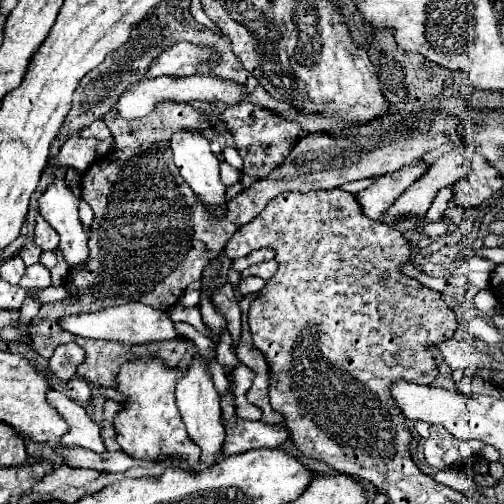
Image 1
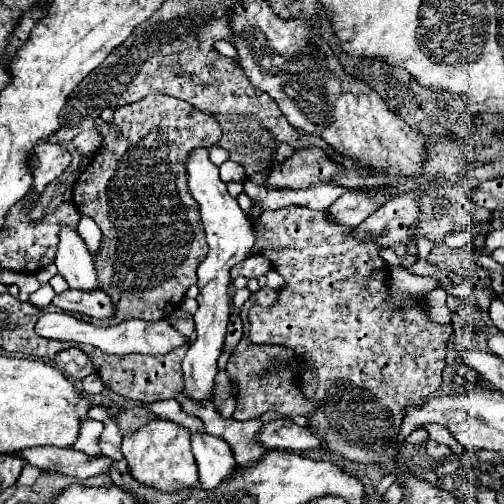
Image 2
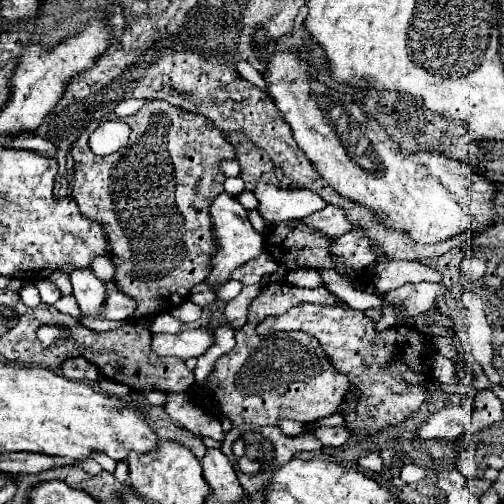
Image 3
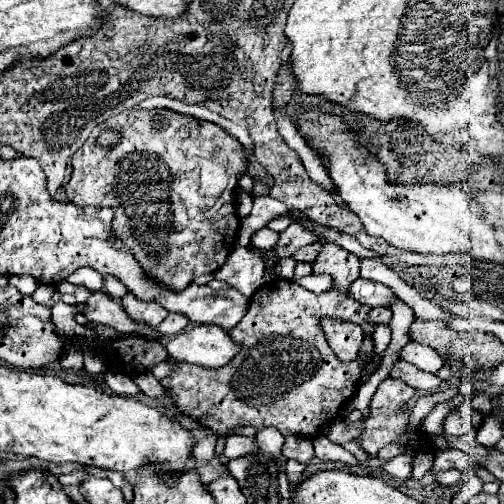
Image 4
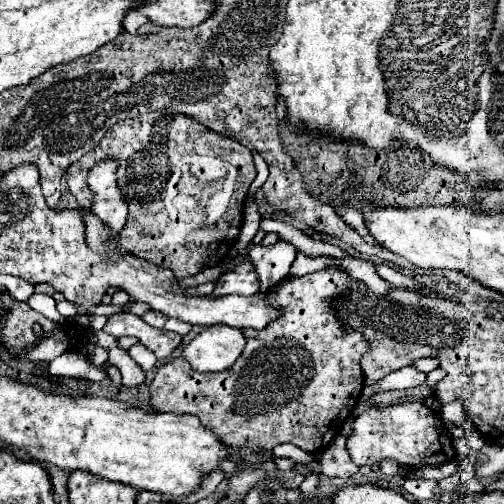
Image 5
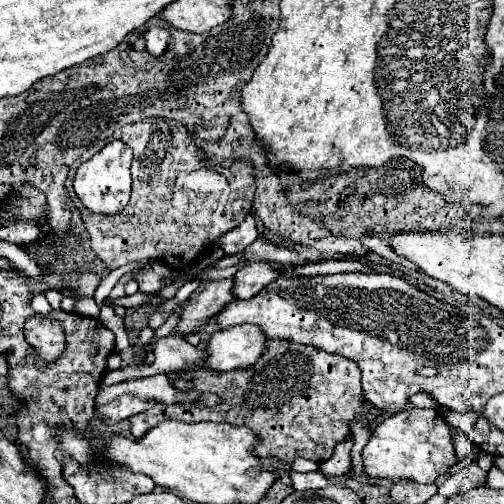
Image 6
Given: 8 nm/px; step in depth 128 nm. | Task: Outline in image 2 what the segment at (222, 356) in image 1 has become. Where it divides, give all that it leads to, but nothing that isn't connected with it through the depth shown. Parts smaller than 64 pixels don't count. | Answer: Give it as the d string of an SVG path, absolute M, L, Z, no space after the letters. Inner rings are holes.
M226 371L218 372L215 376L214 405L224 418L231 418L235 411L236 402L232 398L231 383Z

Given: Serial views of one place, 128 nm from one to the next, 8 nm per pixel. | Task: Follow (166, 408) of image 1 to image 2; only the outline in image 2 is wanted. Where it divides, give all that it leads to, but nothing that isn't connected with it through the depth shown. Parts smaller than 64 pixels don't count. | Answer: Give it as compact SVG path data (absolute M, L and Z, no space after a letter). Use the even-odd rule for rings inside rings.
M158 418L154 422L140 426L132 434L124 436L122 454L130 466L132 476L148 486L154 486L166 492L172 492L176 488L200 486L198 466L190 450L190 430L172 420Z

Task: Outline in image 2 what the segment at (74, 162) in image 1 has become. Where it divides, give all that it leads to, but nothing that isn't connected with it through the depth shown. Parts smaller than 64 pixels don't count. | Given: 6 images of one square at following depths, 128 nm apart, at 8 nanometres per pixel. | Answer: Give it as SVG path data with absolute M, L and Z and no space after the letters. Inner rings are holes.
M40 144L34 154L36 156L30 162L34 166L34 186L26 198L36 198L46 184L70 166L70 152L62 144Z

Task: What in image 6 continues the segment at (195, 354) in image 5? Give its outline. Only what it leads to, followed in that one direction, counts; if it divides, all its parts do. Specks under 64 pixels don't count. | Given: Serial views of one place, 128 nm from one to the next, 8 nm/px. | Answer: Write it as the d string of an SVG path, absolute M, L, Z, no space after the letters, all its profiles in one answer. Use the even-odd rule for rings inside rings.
M252 324L216 330L206 344L206 366L212 370L246 368L258 360L266 336Z

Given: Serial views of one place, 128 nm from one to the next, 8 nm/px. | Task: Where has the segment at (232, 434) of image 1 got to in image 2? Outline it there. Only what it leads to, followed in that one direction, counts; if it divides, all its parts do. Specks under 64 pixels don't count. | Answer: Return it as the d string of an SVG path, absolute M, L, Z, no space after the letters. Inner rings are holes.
M284 418L264 424L258 442L264 448L278 448L278 450L310 450L322 446L322 440L312 436L308 428L302 428L292 420Z

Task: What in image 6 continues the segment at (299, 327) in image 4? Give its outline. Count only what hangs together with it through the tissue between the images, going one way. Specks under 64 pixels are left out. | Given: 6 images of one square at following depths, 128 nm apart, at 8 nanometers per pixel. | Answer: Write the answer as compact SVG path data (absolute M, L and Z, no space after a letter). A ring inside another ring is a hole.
M270 338L268 348L264 350L264 356L252 368L238 368L228 372L217 372L211 369L178 371L168 374L174 382L174 386L183 391L195 390L202 393L214 393L222 402L208 408L208 406L192 406L186 408L184 404L164 404L156 402L146 412L140 412L130 418L132 422L132 434L138 438L146 430L154 428L164 418L176 418L184 422L228 422L232 426L248 426L252 432L260 434L260 458L280 458L286 462L292 462L296 456L324 462L332 456L336 442L348 436L350 432L350 420L356 416L356 412L364 404L364 394L360 386L360 368L356 362L348 360L340 354L320 352L318 348L304 346L304 344L292 344L292 340L280 340Z

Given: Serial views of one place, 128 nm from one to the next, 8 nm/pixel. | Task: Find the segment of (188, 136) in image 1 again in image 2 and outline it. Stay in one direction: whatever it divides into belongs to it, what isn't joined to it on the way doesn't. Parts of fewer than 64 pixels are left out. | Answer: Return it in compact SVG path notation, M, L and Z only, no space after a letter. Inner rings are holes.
M194 148L192 156L184 162L188 170L188 188L194 200L200 204L200 216L206 230L206 242L210 246L208 256L198 266L198 310L194 314L196 322L196 342L190 344L188 352L182 360L182 372L184 372L184 396L192 402L204 406L208 402L214 402L214 376L218 372L218 358L222 354L228 318L230 318L230 268L250 256L252 244L254 244L254 230L248 222L246 214L240 210L238 202L228 194L226 184L220 180L218 166L210 162L208 148ZM196 432L190 436L190 442L198 464L202 488L216 488L224 480L224 476L230 476L234 472L234 454L230 446L224 444L224 440L208 432Z

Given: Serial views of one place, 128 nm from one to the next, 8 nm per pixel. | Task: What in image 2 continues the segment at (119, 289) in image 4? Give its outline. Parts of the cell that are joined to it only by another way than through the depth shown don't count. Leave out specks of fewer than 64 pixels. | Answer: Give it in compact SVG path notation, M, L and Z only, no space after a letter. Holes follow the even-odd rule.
M80 216L80 220L78 220L78 230L80 230L80 236L84 238L88 250L94 254L94 252L98 250L96 246L100 246L100 228L96 226L96 222L94 222L92 218Z

